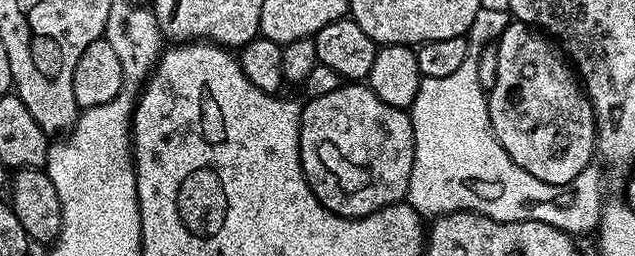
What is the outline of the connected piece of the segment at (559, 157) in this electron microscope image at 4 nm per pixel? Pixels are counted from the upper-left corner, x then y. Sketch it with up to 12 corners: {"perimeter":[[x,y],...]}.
{"perimeter":[[531,24],[496,42],[494,132],[532,177],[591,166],[596,120]]}

